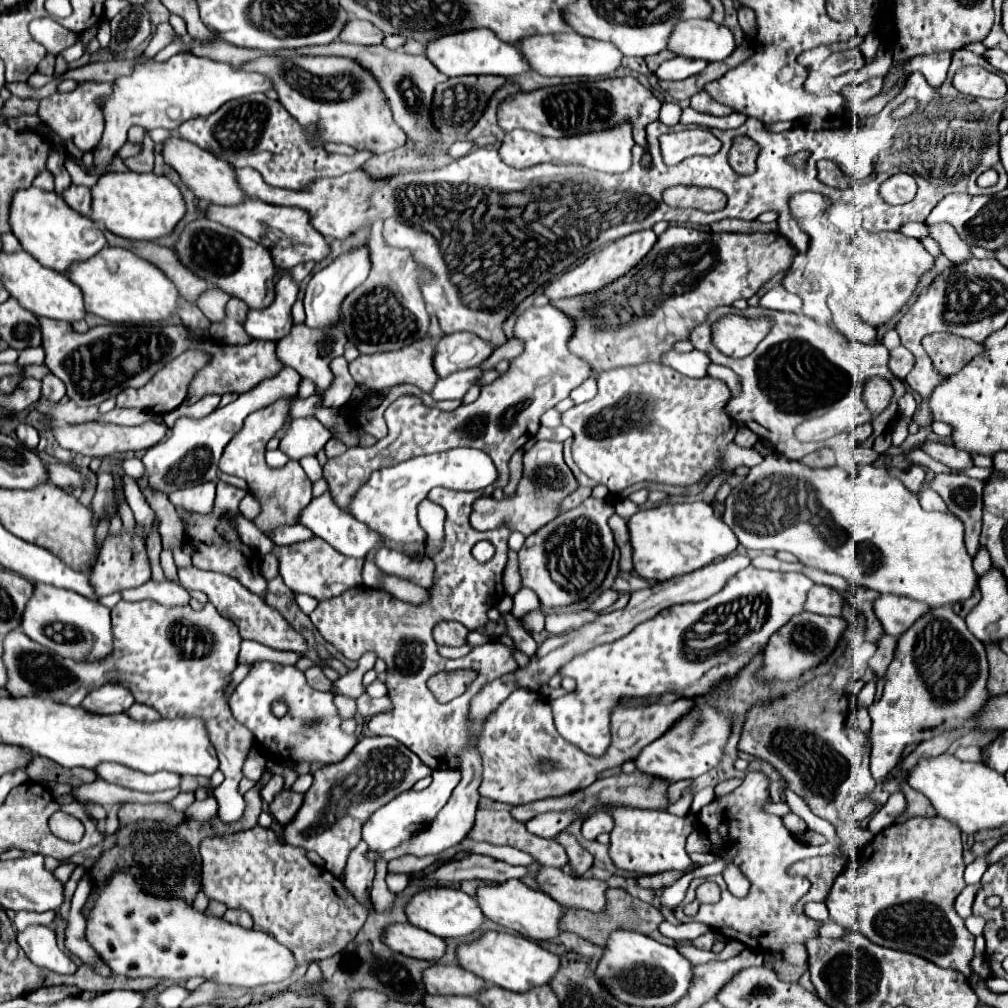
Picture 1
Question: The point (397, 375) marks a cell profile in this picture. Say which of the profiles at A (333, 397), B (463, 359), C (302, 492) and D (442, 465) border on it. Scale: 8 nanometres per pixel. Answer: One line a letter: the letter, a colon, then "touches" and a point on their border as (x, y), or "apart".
A: touches (350, 374)
B: touches (431, 360)
C: apart
D: apart

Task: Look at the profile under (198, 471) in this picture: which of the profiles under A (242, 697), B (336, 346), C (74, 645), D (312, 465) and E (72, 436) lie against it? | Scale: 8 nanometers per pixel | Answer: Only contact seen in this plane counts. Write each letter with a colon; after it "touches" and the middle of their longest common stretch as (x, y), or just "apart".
A: apart
B: touches (294, 369)
C: apart
D: apart
E: touches (157, 442)

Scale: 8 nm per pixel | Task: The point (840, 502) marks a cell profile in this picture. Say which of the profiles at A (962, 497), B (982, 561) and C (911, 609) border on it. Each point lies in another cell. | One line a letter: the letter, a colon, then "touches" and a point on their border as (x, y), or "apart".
A: touches (963, 532)
B: touches (973, 567)
C: touches (907, 597)

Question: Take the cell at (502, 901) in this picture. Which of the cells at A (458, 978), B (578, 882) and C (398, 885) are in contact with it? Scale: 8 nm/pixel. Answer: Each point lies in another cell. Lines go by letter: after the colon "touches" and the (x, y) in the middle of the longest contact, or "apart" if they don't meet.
A: apart
B: touches (554, 898)
C: apart

